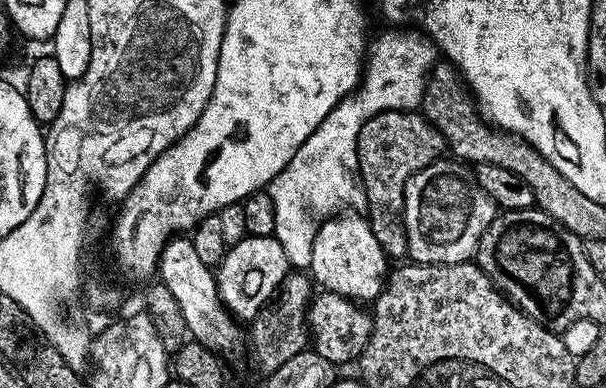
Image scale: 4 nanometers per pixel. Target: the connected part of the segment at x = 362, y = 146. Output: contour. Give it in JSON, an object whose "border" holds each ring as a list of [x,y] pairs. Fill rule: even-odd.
{"border":[[[390,110],[381,112],[365,120],[361,136],[357,136],[357,160],[359,161],[359,180],[367,197],[365,217],[371,225],[377,244],[391,260],[408,257],[407,237],[401,217],[403,209],[403,185],[413,175],[440,157],[445,150],[441,132],[419,112]],[[399,258],[399,259],[395,259]]]}

